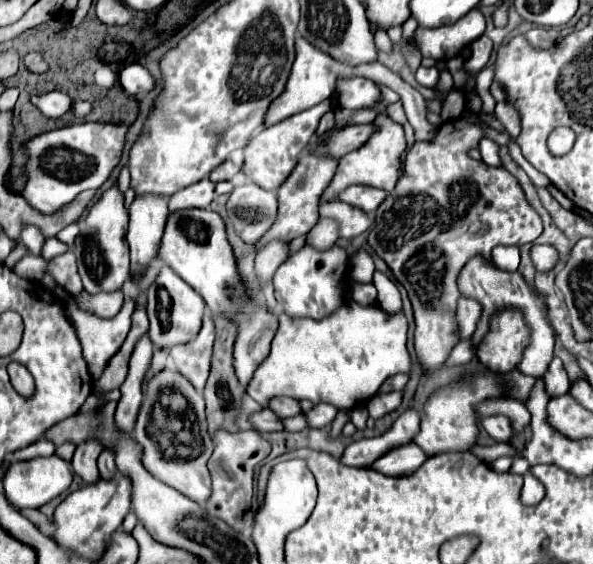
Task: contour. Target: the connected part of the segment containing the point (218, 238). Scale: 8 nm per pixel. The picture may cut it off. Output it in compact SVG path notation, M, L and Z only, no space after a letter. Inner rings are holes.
M191 209L179 211L179 215L169 215L165 235L161 239L159 259L163 259L165 265L169 265L185 283L201 293L213 315L235 323L237 335L233 345L233 367L241 385L247 385L255 369L269 355L269 345L279 323L277 315L271 313L265 303L247 295L247 287L237 271L233 249L227 241L225 221L209 209Z

